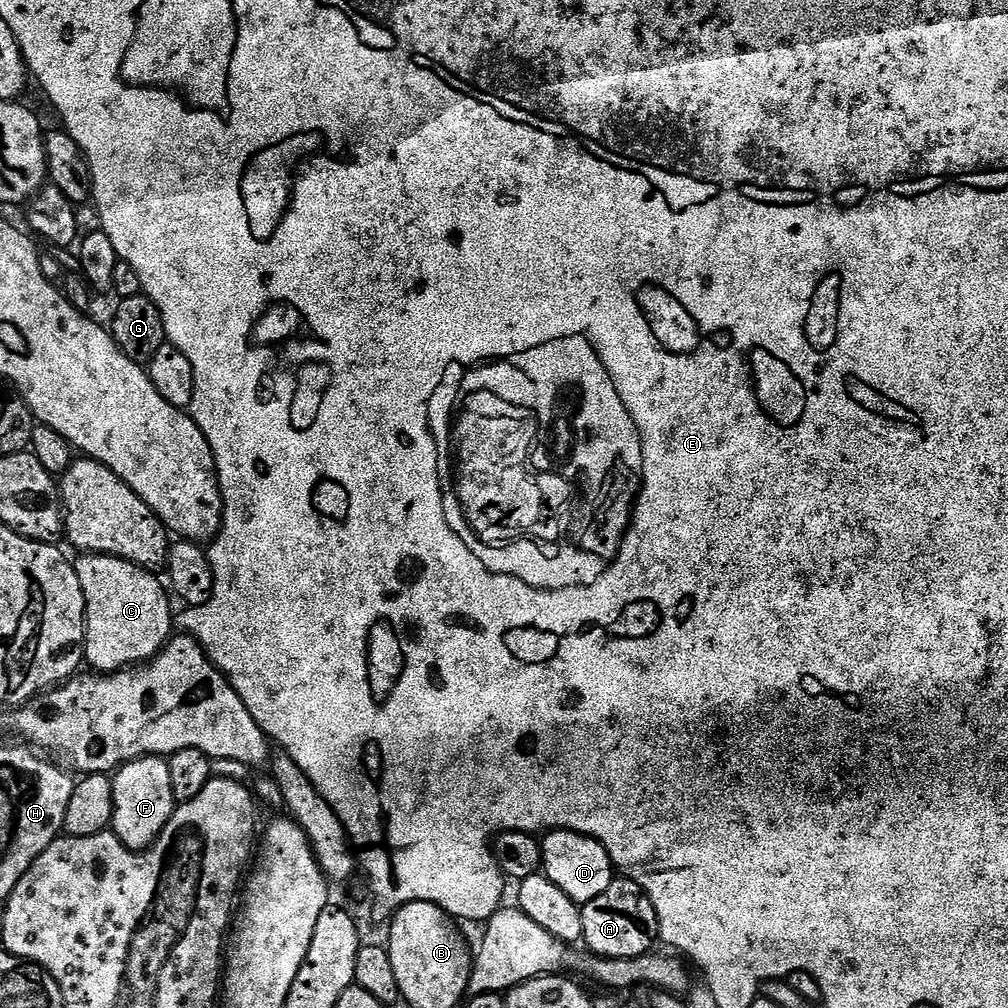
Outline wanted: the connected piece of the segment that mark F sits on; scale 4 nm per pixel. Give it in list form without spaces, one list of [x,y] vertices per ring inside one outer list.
[[[143,756],[121,764],[112,776],[114,814],[111,831],[127,848],[143,850],[160,837],[166,822],[170,822],[178,805],[170,786],[170,766],[162,756]]]

